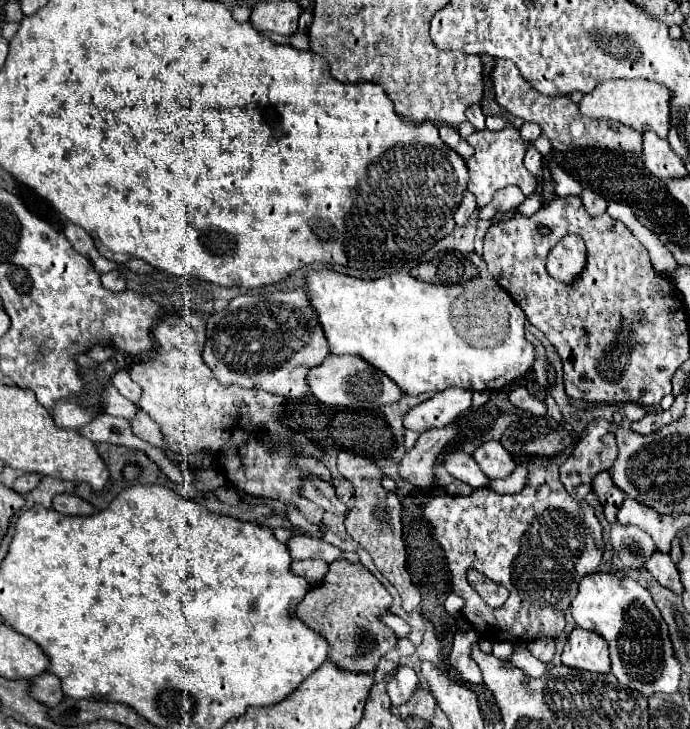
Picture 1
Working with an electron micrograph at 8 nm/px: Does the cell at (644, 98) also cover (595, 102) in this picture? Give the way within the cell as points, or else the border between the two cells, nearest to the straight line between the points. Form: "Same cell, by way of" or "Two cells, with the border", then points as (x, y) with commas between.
Same cell, by way of (619, 101)

